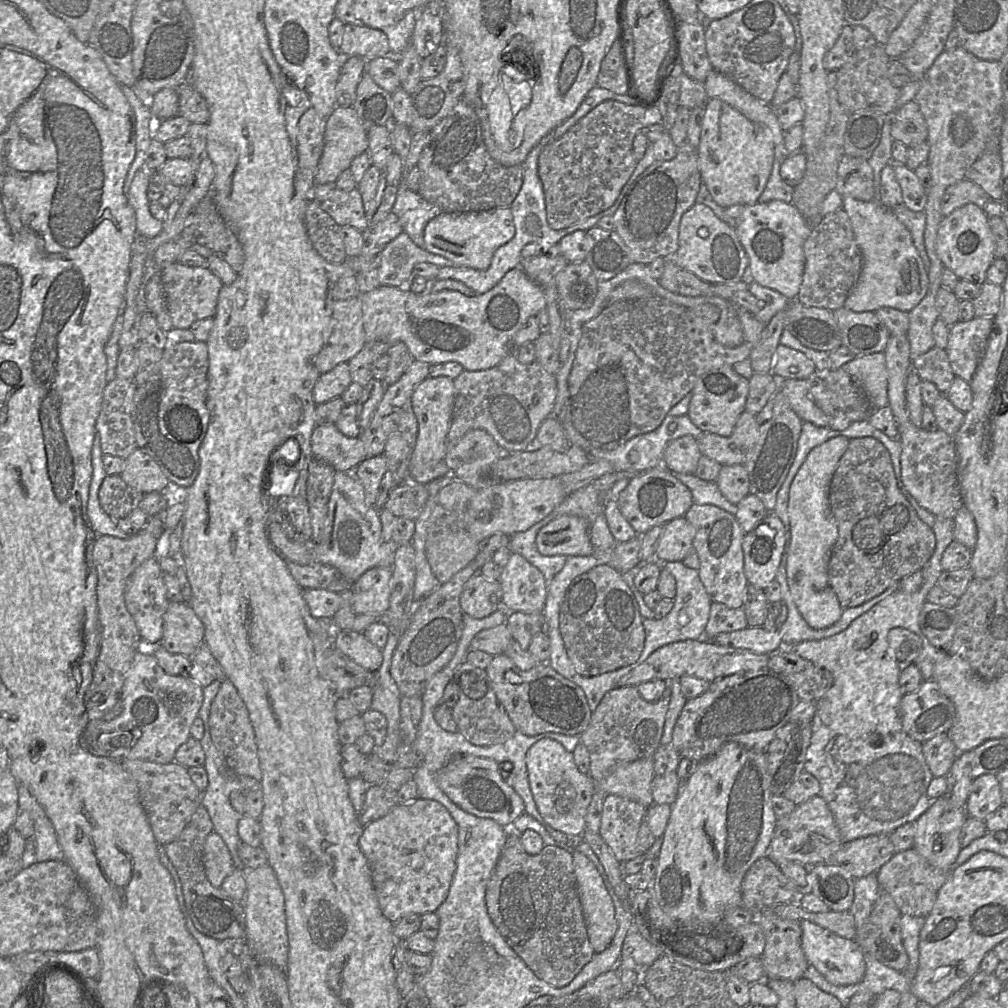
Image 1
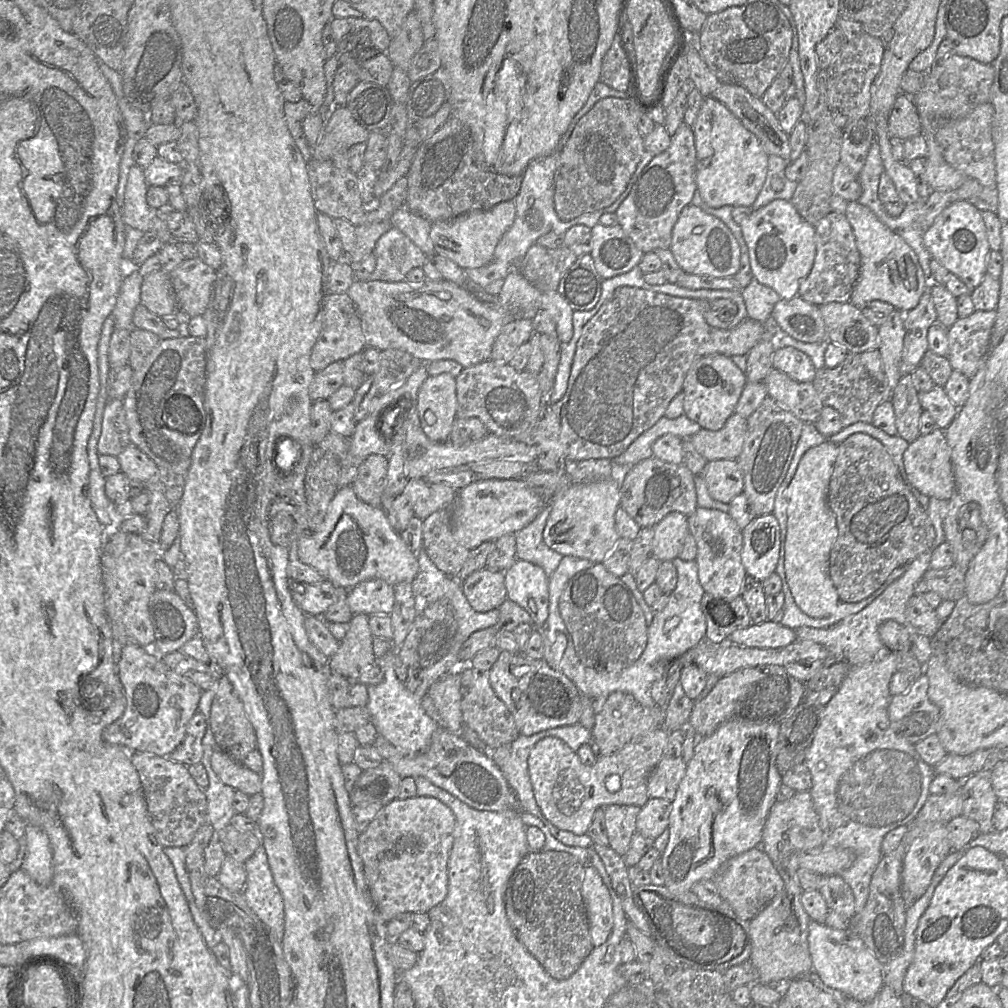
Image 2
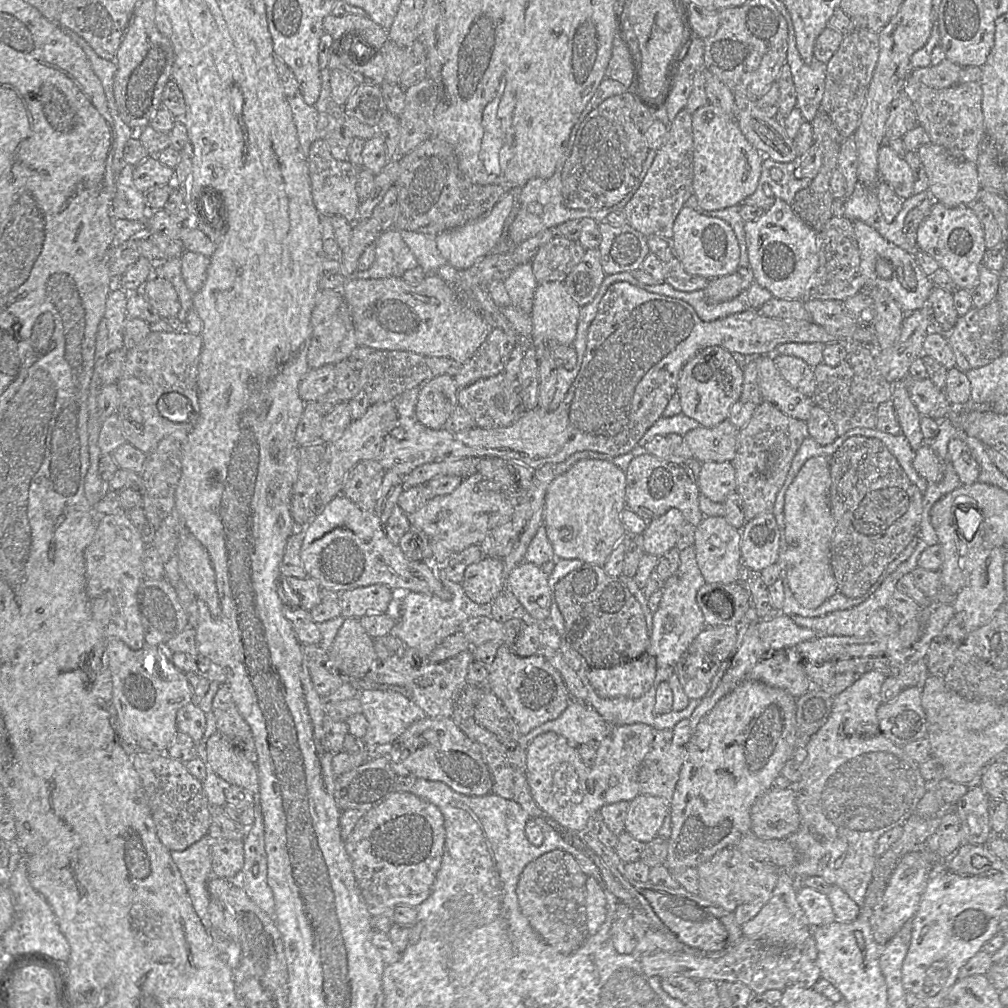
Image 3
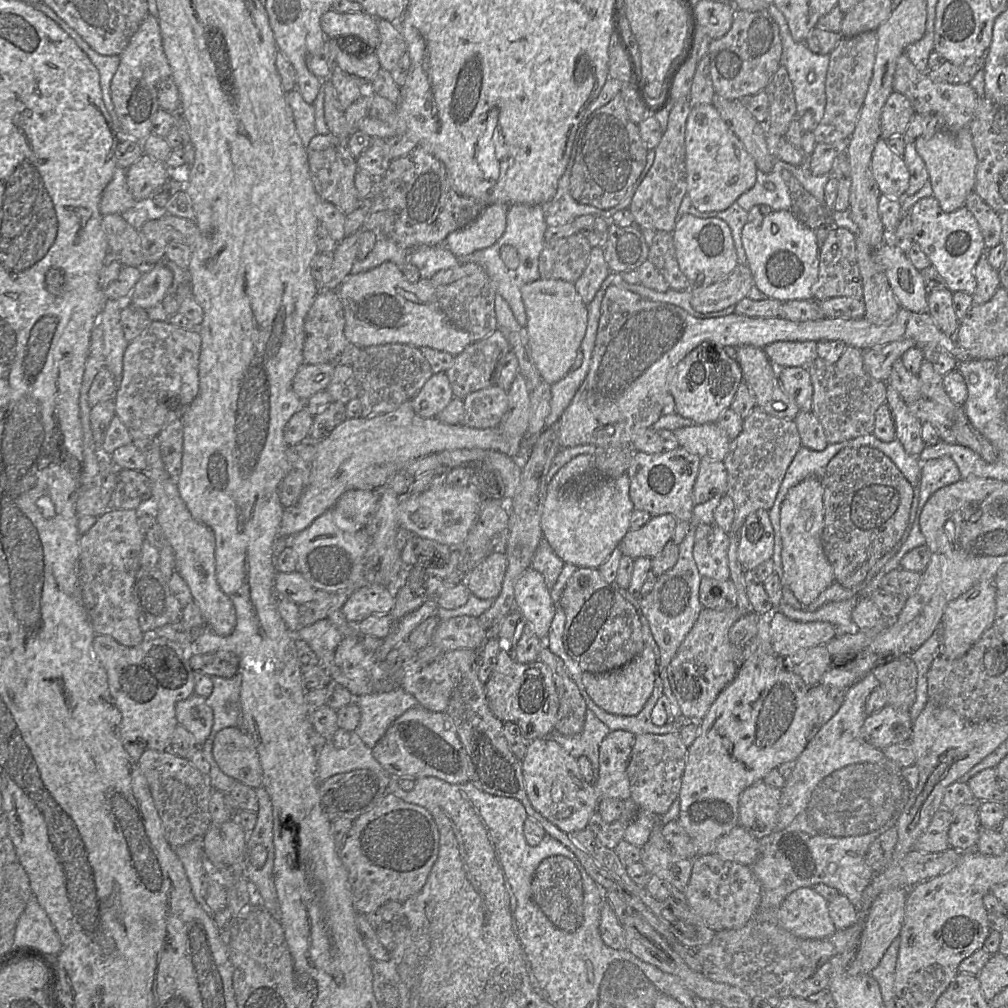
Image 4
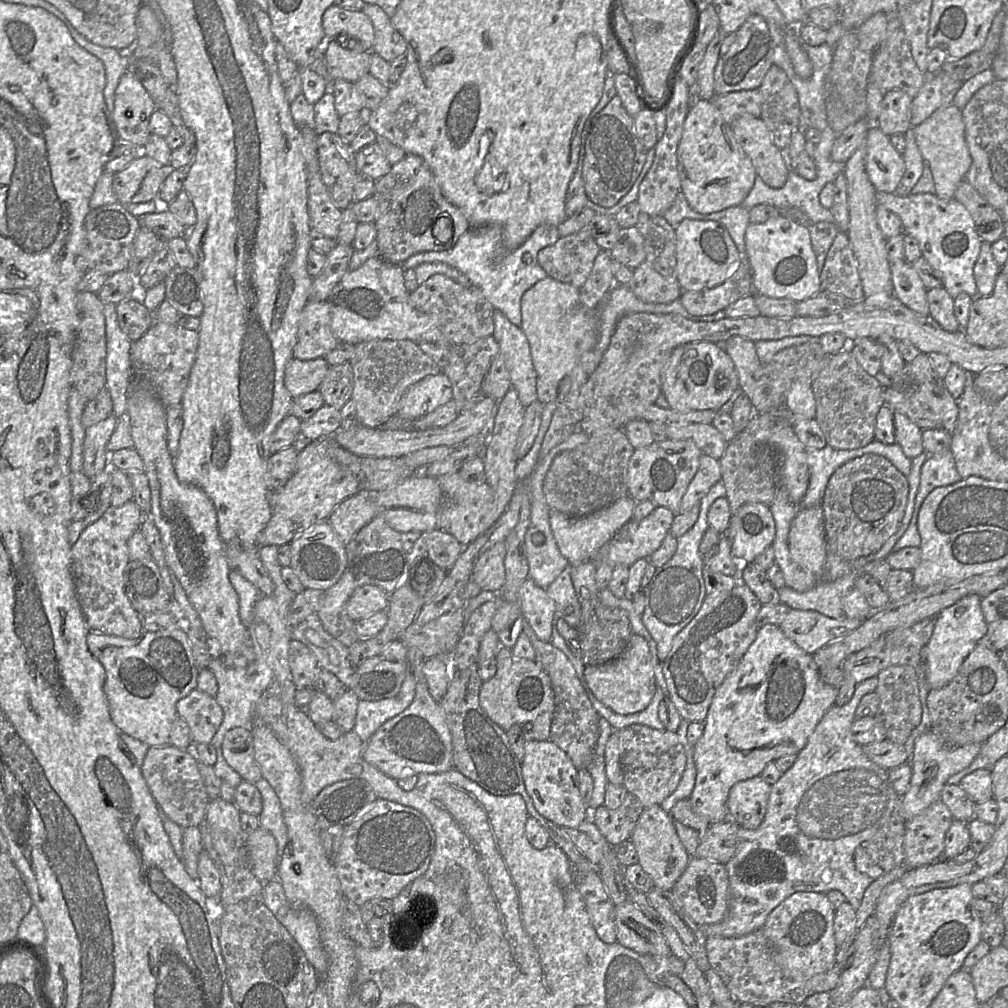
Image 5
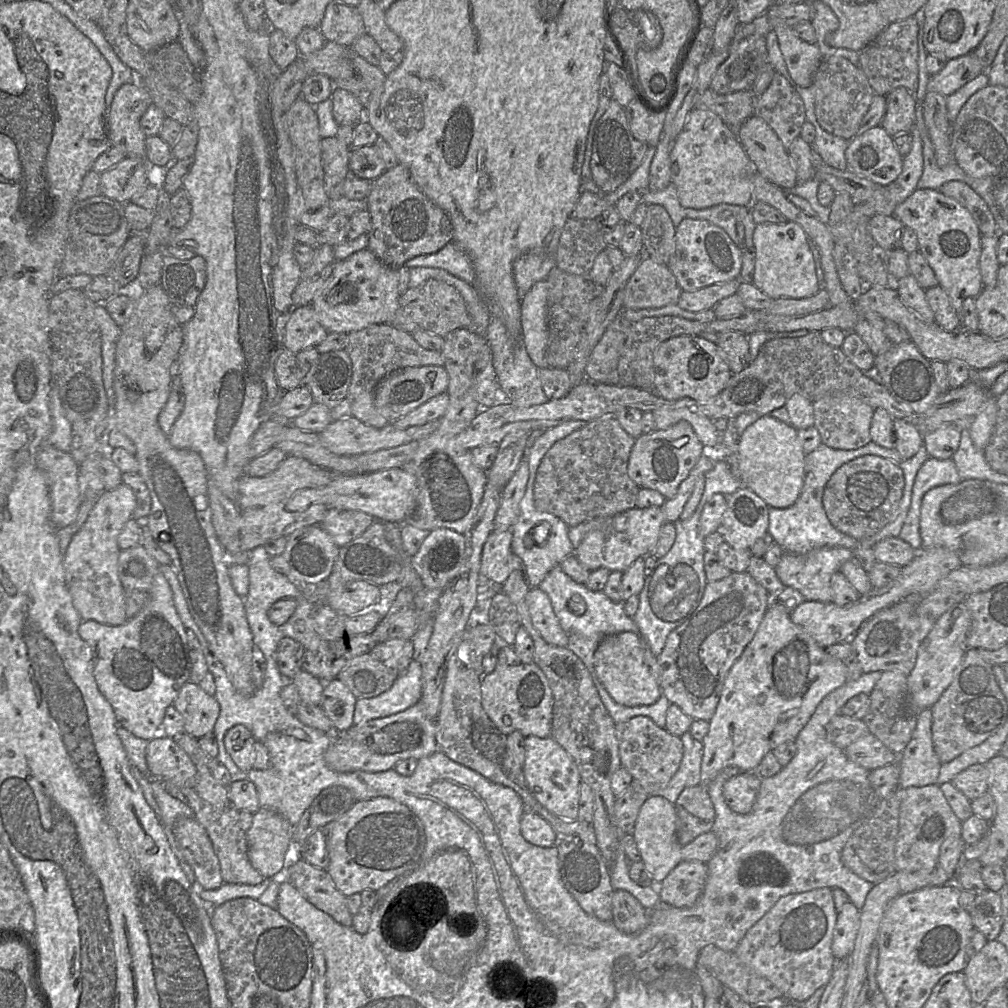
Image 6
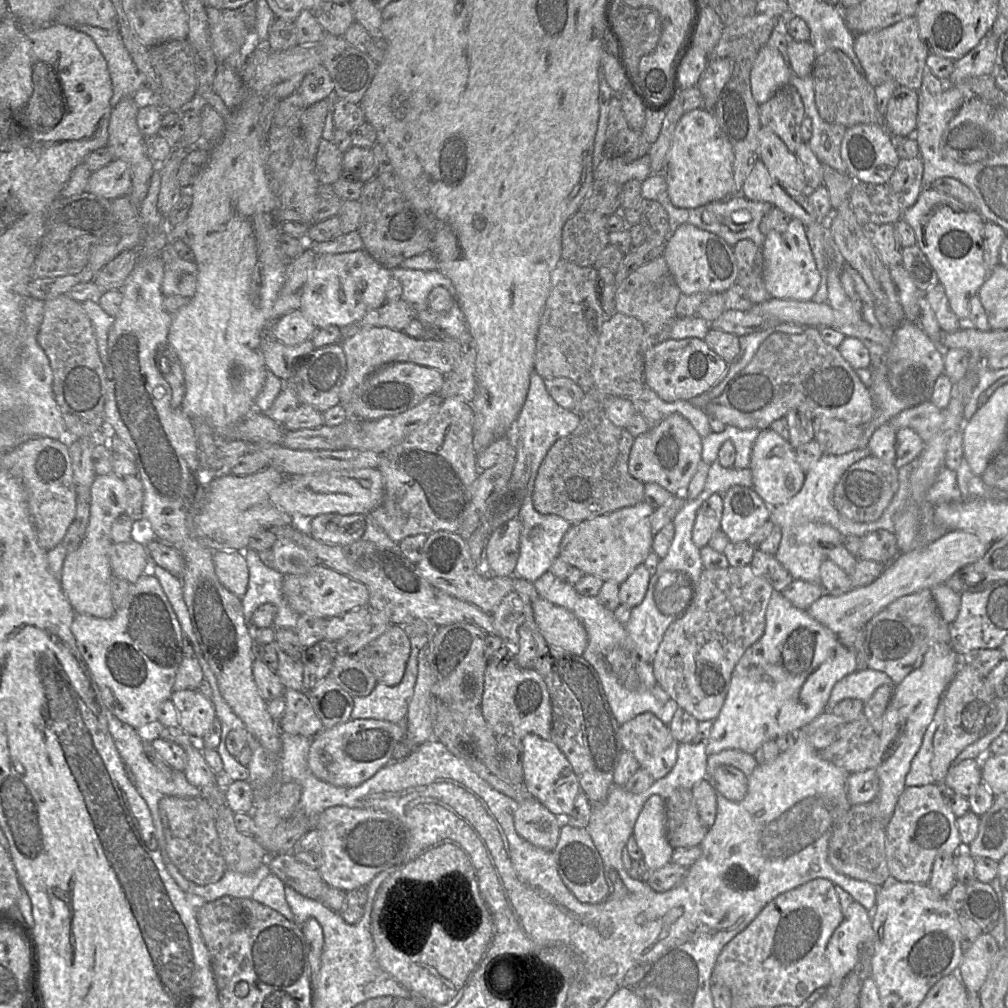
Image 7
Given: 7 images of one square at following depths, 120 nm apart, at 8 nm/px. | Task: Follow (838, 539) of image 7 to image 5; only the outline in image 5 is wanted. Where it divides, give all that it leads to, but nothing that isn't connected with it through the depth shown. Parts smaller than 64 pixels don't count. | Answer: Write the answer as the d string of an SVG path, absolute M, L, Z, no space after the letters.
M850 573L828 583L818 583L810 590L798 592L787 586L778 589L779 602L790 609L812 610L835 619L846 617L843 599L853 589L858 573Z

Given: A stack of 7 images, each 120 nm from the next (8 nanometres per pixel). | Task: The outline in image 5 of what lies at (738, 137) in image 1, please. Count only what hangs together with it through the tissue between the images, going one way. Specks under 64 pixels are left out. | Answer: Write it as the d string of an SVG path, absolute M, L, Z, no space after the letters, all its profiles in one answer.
M697 99L688 110L677 148L681 191L690 207L710 214L741 205L753 187L756 171L712 101Z

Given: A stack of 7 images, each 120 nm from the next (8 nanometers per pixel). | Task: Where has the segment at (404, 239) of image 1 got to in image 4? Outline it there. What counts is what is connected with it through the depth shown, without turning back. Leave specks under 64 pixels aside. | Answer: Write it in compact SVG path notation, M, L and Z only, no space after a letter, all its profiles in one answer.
M379 235L371 252L363 260L356 260L352 266L351 274L355 275L361 272L371 270L384 262L393 262L400 268L408 262L409 251L391 239Z

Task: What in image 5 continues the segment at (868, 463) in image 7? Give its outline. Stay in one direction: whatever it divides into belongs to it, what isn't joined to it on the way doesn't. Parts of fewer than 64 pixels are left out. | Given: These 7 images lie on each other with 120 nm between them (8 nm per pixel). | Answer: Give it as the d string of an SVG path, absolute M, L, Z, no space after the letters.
M868 453L841 465L828 480L821 501L827 553L856 560L878 551L900 528L908 494L907 477L883 456Z

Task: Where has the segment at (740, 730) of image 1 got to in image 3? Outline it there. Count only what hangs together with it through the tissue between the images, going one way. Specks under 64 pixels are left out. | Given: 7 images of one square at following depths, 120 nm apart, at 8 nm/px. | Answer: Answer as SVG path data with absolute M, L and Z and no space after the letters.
M795 649L772 652L755 665L746 678L785 690L796 699L812 688L804 661Z

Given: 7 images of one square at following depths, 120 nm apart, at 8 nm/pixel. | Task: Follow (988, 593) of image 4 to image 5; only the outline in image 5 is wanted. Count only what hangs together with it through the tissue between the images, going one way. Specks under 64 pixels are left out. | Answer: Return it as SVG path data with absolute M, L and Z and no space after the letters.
M975 594L965 596L935 617L933 633L922 650L922 663L929 689L947 685L976 644L985 639L987 624L981 610L981 598Z

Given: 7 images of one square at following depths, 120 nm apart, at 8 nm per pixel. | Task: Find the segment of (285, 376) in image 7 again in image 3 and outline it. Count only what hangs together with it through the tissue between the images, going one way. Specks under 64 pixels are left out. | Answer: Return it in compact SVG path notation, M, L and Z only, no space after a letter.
M334 365L309 369L298 386L299 397L304 403L318 402L323 395L334 389L335 378Z

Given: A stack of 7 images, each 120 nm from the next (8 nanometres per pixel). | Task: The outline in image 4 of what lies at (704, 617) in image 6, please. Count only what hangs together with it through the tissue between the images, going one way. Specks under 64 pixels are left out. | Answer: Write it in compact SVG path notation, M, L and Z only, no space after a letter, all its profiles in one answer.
M737 606L724 610L702 608L693 627L667 666L666 672L672 692L677 699L682 715L688 719L687 721L697 721L700 723L718 694L735 678L742 664L742 649L732 645L728 632L741 616L741 611Z

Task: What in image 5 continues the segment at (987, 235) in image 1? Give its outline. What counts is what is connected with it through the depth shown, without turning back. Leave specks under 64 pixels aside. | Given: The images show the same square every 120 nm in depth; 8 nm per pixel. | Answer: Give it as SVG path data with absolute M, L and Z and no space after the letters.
M876 191L875 196L878 205L884 206L900 218L903 232L918 241L922 257L939 274L943 287L953 299L960 293L967 293L973 298L977 296L973 270L982 240L963 204L955 199L941 199L931 193L899 196L894 192Z

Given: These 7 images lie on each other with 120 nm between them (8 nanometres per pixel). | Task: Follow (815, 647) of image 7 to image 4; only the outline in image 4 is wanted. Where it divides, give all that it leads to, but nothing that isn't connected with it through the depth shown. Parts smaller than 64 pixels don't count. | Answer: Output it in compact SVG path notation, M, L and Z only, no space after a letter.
M773 612L760 615L756 652L739 667L735 678L717 696L700 721L700 730L687 748L685 769L678 799L680 810L678 823L684 828L695 847L695 854L714 853L716 841L739 825L738 801L740 794L781 764L796 761L812 738L817 711L810 696L810 687L802 678L787 670L783 658L775 654L770 639L770 623Z

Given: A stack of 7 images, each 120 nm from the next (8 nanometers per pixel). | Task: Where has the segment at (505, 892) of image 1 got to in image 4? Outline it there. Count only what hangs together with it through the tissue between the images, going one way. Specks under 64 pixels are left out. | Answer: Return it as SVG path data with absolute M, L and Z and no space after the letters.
M550 856L544 859L536 869L533 884L533 896L541 909L559 928L574 931L583 919L582 882L578 868L564 856Z

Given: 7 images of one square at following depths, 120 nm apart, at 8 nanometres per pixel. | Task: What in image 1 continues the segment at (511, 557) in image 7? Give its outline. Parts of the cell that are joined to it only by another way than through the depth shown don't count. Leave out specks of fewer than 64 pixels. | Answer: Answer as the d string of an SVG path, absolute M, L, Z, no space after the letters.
M480 572L475 573L463 585L460 594L462 612L482 619L502 608L502 588L499 581L490 581Z

